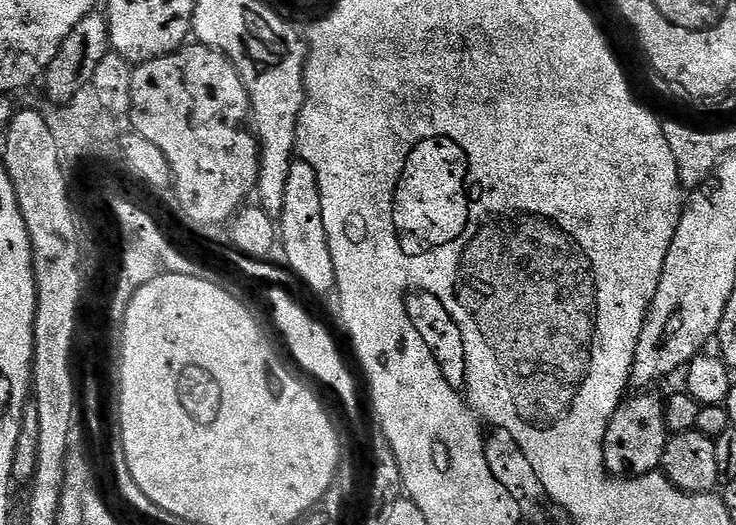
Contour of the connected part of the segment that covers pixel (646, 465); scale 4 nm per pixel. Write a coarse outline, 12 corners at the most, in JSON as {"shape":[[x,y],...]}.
{"shape":[[632,395],[606,426],[613,478],[660,468],[670,433],[664,400]]}

